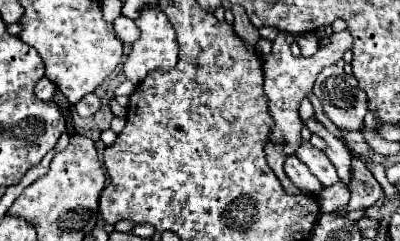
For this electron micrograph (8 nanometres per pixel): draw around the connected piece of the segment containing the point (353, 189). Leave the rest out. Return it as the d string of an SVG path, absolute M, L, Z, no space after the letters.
M352 156L352 180L350 180L350 202L348 208L343 211L335 212L334 214L347 214L350 210L360 210L360 208L368 208L372 206L378 198L382 198L382 188L376 182L376 178L372 176L372 172L368 170L368 166Z

